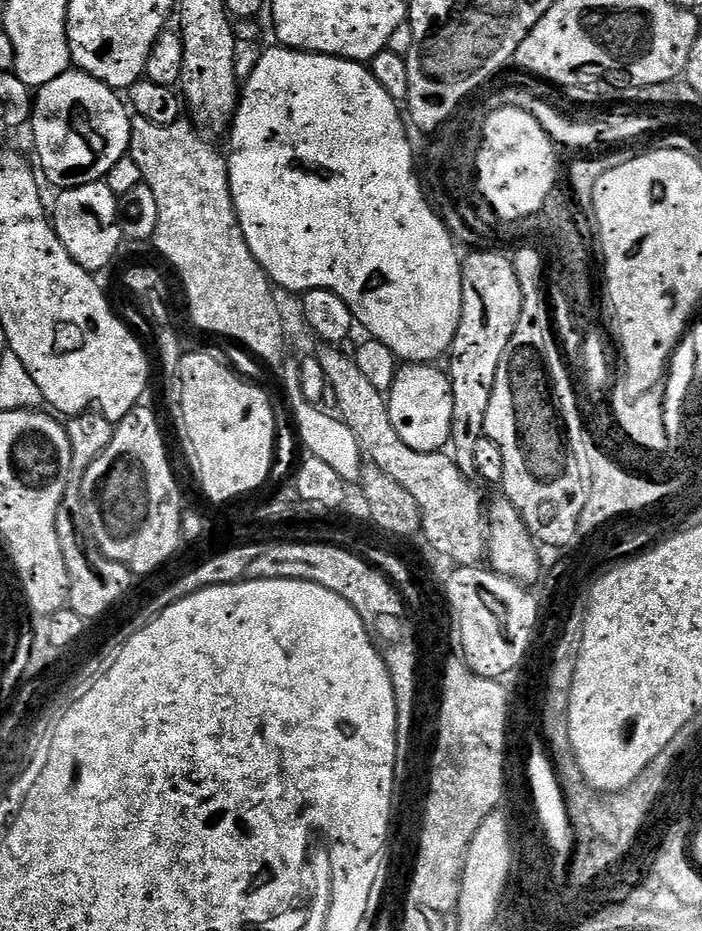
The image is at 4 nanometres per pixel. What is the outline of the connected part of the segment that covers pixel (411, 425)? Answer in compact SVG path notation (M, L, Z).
M405 363L397 371L396 381L392 391L387 393L390 422L394 422L394 430L398 430L398 438L406 442L419 452L439 452L448 444L450 426L454 418L454 398L452 397L452 384L448 380L447 371L436 369L432 364Z

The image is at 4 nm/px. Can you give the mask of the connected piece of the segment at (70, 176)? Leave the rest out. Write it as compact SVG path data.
M79 70L63 72L58 78L54 78L54 82L46 82L46 86L35 93L30 121L32 140L36 143L36 156L40 159L39 171L42 176L44 171L43 179L48 179L56 190L103 181L114 164L129 155L128 143L132 137L134 120L125 101L121 97L120 101L116 96L119 95L107 84Z

